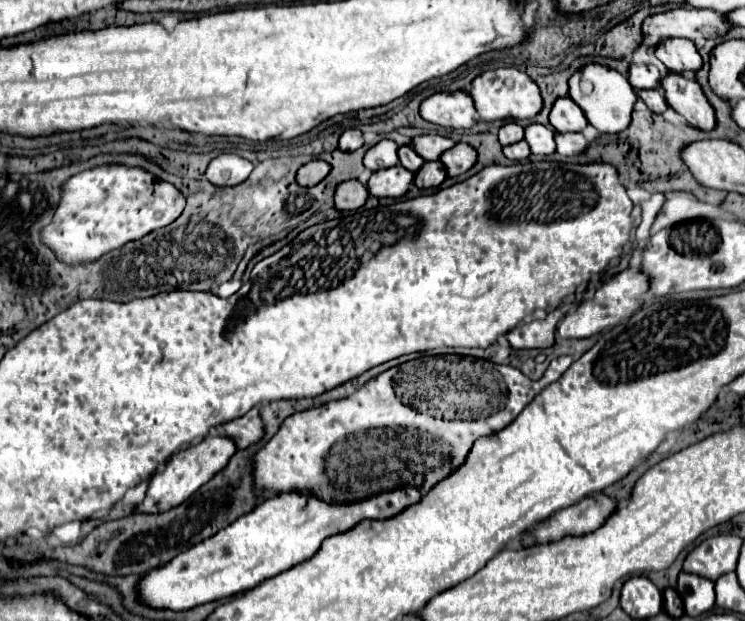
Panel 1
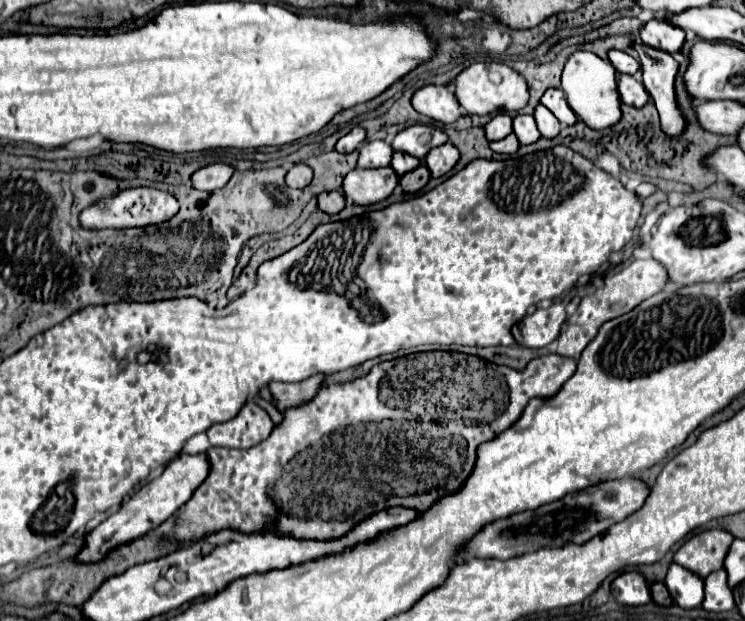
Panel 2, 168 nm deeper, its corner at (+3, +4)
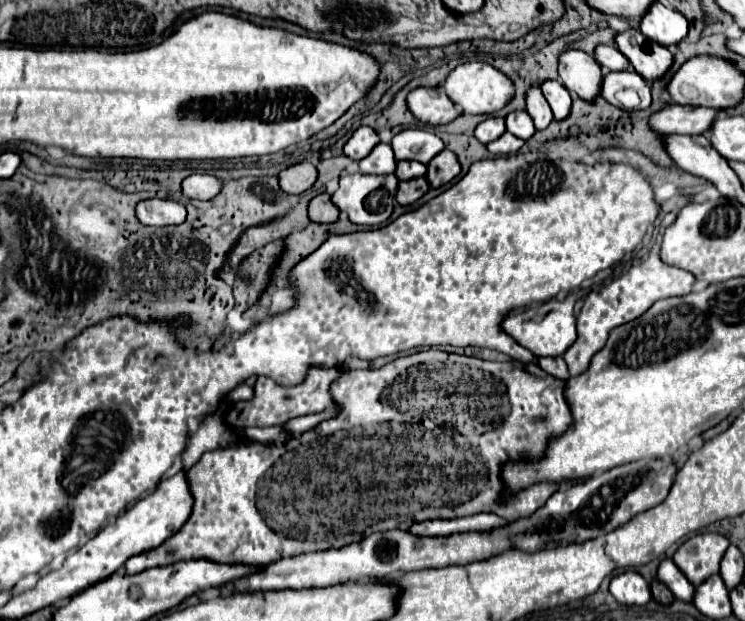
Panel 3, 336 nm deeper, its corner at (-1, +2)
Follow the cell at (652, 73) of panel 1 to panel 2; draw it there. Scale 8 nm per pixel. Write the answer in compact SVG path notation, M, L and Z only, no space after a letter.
M609 50L607 58L609 58L609 62L613 64L613 68L619 74L635 74L641 68L637 58L633 58L633 56L629 56L629 54L621 52L621 50Z

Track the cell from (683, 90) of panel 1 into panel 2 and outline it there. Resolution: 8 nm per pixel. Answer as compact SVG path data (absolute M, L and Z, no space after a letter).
M635 40L631 46L639 54L643 86L647 88L659 110L661 130L669 136L679 136L685 128L685 120L677 108L675 90L673 90L675 74L679 70L677 60L671 54L661 52L657 48L649 48L639 40Z

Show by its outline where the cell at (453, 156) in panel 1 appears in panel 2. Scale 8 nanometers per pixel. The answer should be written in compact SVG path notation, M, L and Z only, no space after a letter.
M447 142L447 144L439 146L439 148L433 148L429 152L429 156L425 158L425 164L427 164L429 172L431 172L431 178L441 178L457 164L457 160L459 160L457 148Z

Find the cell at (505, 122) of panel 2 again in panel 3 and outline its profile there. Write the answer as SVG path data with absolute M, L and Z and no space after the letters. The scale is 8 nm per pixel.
M487 118L485 122L481 122L475 128L475 138L481 144L489 144L489 142L501 138L505 134L505 130L507 130L507 126L505 126L505 120L503 118Z

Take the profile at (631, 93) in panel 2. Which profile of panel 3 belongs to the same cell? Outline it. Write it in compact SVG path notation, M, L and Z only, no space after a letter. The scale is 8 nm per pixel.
M635 70L607 72L601 96L613 106L630 112L651 106L651 88Z

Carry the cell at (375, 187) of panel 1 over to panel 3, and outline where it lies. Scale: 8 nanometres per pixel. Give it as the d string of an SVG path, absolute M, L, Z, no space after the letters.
M359 172L357 174L343 174L341 180L339 180L339 188L331 196L331 200L341 212L347 212L347 216L353 224L379 226L393 212L397 186L399 186L399 180L397 180L395 174L387 174L387 176L365 176L365 174L359 174Z

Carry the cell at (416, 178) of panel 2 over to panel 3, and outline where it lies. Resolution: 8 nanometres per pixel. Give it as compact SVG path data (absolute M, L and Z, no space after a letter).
M413 178L413 180L405 180L399 182L399 190L397 190L397 202L399 204L413 204L415 200L419 200L425 192L429 190L429 182L427 178Z

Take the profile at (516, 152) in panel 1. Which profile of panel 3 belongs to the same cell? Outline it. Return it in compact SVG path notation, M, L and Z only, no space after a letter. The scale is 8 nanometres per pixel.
M505 132L499 140L493 140L487 144L487 150L491 154L499 154L499 156L505 156L505 154L515 154L525 142L517 136L513 136L511 132Z

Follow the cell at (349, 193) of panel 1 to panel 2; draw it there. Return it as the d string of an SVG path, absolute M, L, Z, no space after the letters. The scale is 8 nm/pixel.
M339 190L321 192L321 196L317 196L317 206L325 214L337 214L337 212L341 212L345 208L345 196Z

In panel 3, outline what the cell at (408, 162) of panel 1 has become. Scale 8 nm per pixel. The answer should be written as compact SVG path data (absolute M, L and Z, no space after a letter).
M403 160L403 162L397 162L395 176L397 176L399 180L409 180L409 178L425 176L425 172L427 172L427 166L425 166L425 164L415 162L415 160Z

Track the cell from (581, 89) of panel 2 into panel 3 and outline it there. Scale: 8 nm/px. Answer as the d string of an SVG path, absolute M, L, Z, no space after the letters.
M567 50L559 56L559 78L571 94L577 94L589 104L601 96L601 66L581 50Z

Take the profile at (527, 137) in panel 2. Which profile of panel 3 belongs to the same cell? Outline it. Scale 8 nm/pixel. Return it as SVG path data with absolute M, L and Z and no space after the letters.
M511 112L505 118L505 122L507 122L507 130L511 134L515 134L517 138L521 138L521 140L529 140L535 134L533 120L529 118L527 112Z

